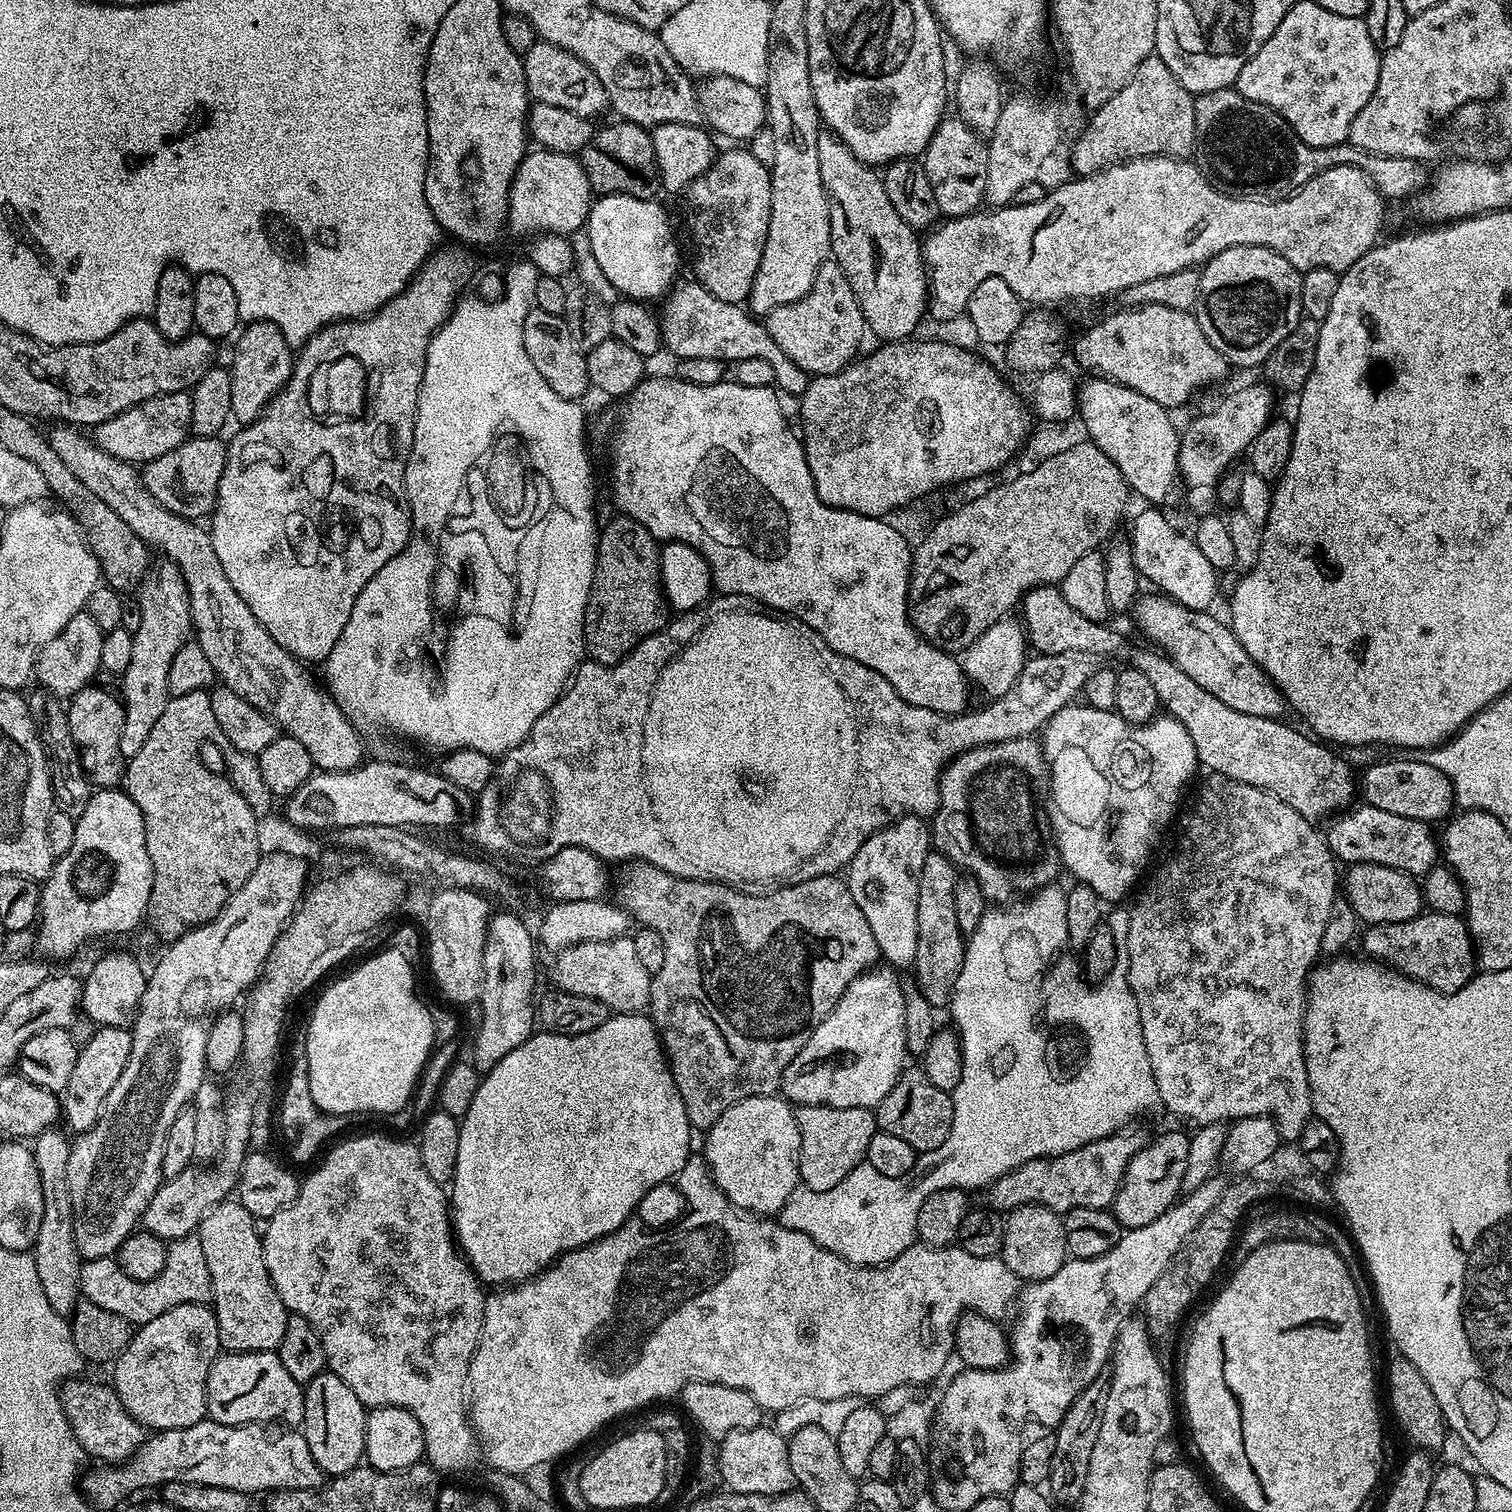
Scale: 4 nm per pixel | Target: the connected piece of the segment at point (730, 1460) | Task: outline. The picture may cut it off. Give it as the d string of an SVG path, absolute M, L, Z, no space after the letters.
M761 1426L750 1430L734 1430L719 1441L720 1470L723 1487L742 1494L762 1494L763 1496L781 1496L783 1492L793 1491L796 1484L795 1476L791 1473L788 1443L772 1426Z

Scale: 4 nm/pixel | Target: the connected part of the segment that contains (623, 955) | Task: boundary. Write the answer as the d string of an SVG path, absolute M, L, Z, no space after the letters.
M627 935L615 940L587 940L555 953L552 980L557 989L570 994L582 994L602 1002L613 1013L636 1014L648 1007L652 976L634 954L634 942Z

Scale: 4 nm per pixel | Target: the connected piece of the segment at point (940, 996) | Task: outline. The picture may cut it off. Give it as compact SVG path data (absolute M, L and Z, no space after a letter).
M935 850L929 851L926 862L922 862L922 878L918 886L918 954L914 965L914 976L920 985L920 993L933 1008L943 1009L952 998L952 987L958 982L958 974L964 961L965 933L958 930L958 918L954 914L954 886L958 869L945 856Z

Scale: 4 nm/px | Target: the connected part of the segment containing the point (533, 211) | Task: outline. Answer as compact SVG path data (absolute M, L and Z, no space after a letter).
M532 150L525 155L514 174L508 195L507 227L528 237L533 234L551 234L568 238L571 232L579 228L581 231L587 225L593 199L594 193L586 178L586 170L582 170L575 155Z

